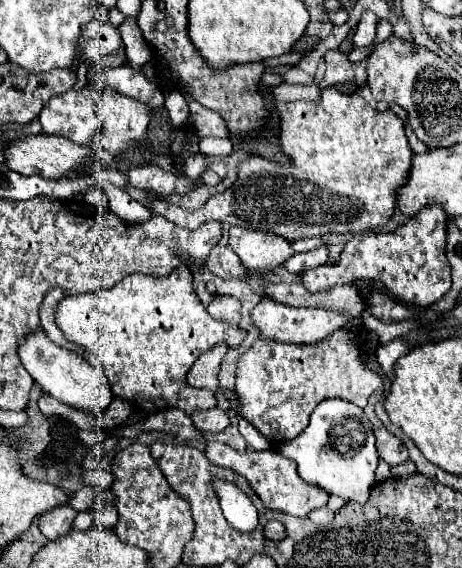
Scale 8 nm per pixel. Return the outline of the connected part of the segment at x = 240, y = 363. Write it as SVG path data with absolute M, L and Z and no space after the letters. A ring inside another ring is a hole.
M337 329L313 345L261 343L257 341L237 359L235 391L241 399L241 415L253 423L271 443L295 439L309 423L313 409L329 397L349 399L365 407L373 391L383 387L383 379L365 365L367 331Z

